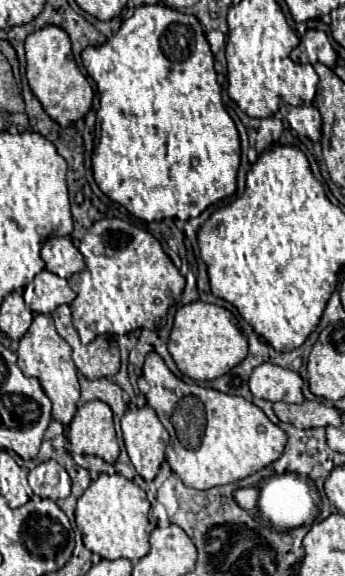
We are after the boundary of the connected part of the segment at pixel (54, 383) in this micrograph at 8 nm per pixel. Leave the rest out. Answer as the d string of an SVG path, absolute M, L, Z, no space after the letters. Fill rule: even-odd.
M46 314L34 315L34 321L28 329L28 333L20 339L20 347L16 351L18 355L18 367L22 369L24 375L36 377L52 401L52 419L60 421L64 427L70 425L74 413L76 413L76 403L80 399L80 383L78 383L78 371L72 361L72 347L56 333L52 317Z

